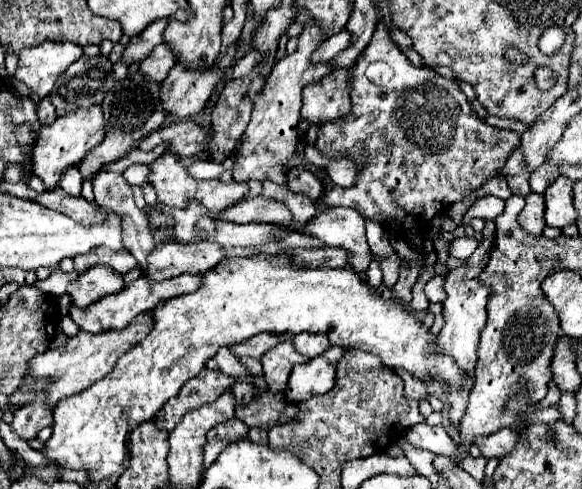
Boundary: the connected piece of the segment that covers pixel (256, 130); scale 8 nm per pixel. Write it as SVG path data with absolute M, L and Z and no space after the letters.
M309 18L303 24L303 32L297 40L297 50L293 54L287 54L279 62L275 62L271 76L265 80L263 90L259 92L255 100L255 108L251 114L251 122L245 130L243 144L239 146L235 154L235 166L233 166L233 178L237 182L247 180L271 180L277 184L285 184L285 166L289 158L295 152L297 146L297 122L299 122L299 110L301 110L301 90L303 86L321 80L327 76L333 68L331 62L323 64L311 64L311 52L319 48L319 44L325 40L323 28L315 18Z

